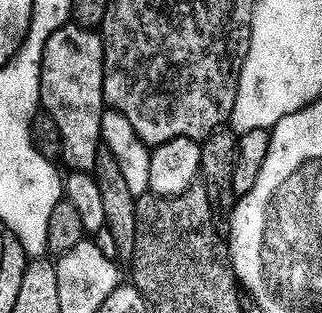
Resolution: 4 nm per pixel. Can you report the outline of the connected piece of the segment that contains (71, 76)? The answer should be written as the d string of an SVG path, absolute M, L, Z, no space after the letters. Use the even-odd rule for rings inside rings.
M71 28L58 29L49 43L45 43L39 103L42 112L51 116L51 121L63 140L63 161L68 165L68 170L91 175L95 173L99 149L101 153L103 145L105 102L102 99L102 83L98 74L102 43L94 32L78 33Z

